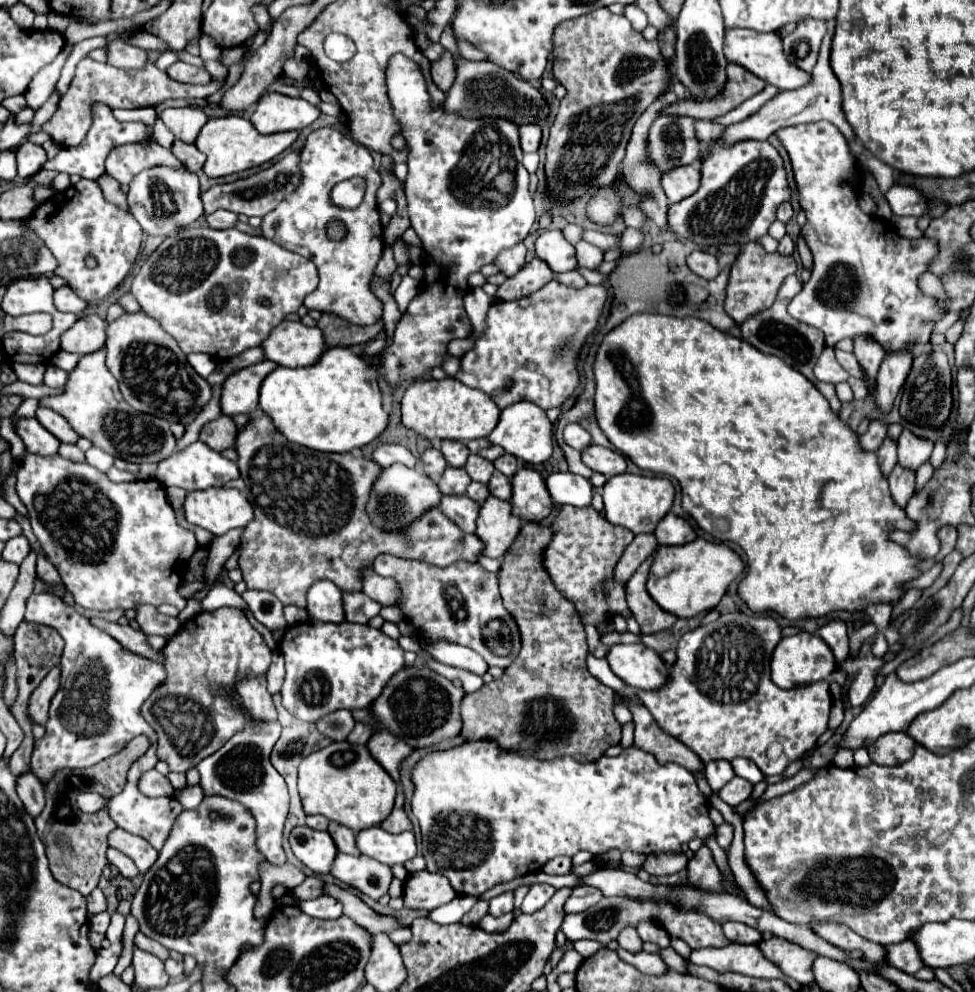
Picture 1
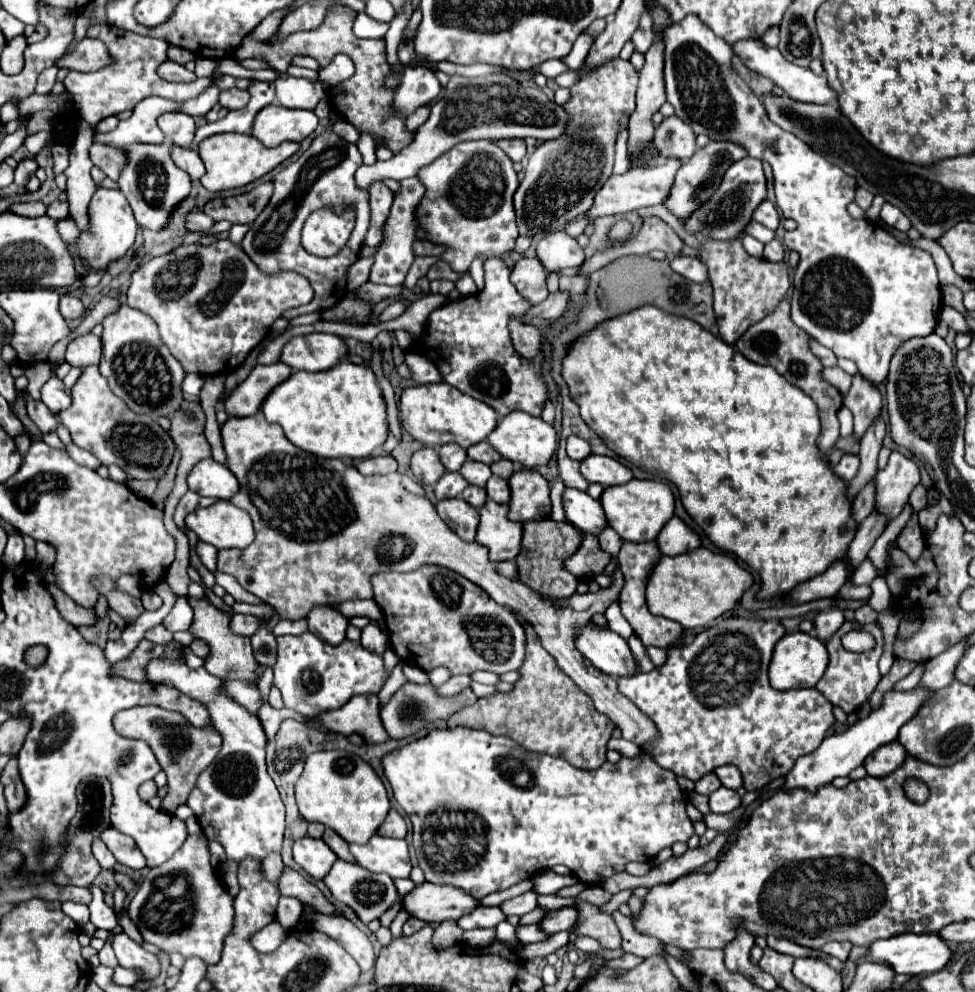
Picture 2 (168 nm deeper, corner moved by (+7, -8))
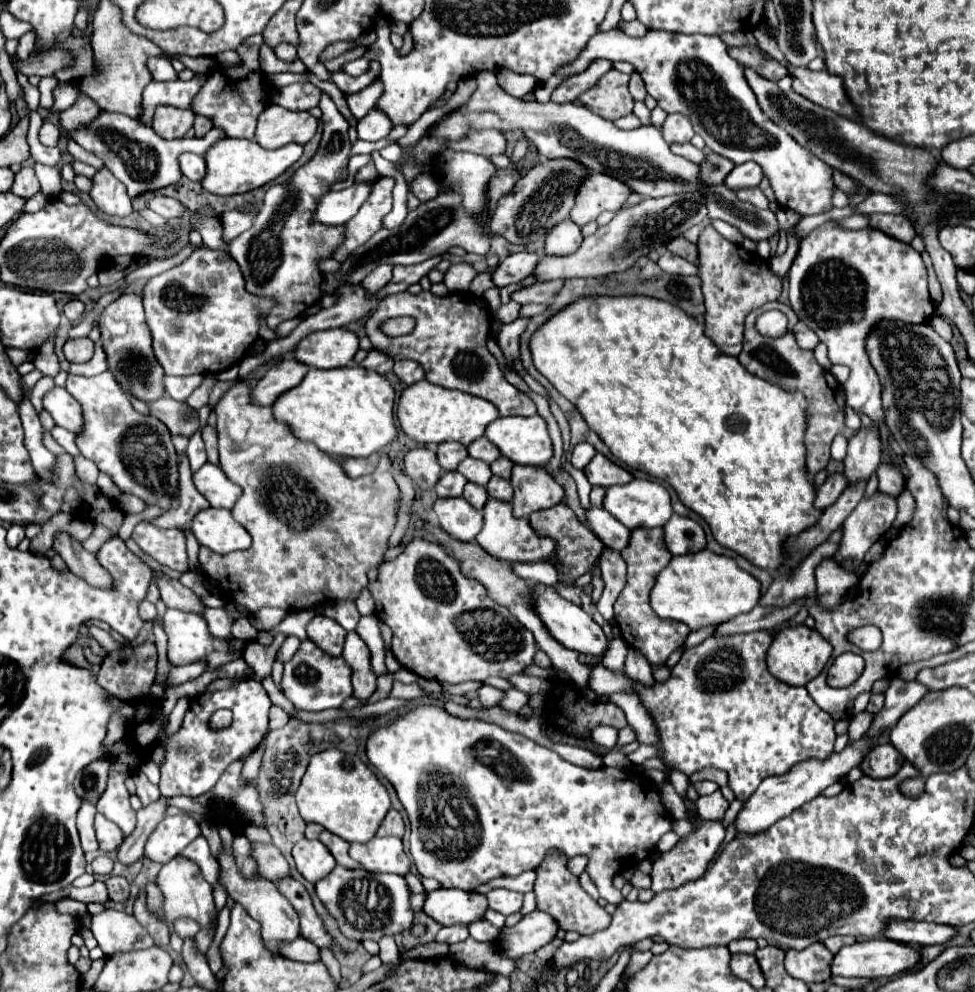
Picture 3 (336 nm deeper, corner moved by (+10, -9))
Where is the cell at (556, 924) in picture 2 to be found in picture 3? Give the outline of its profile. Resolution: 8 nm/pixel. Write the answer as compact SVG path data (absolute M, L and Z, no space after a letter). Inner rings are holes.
M534 911L522 917L522 921L514 927L504 927L504 935L498 941L498 947L504 955L518 959L550 943L556 933L558 923L550 915L544 915L544 911Z

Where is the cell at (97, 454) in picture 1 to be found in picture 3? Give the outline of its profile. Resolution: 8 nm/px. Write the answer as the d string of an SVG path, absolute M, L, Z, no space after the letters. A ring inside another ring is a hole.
M54 427L52 429L52 437L64 447L64 451L66 453L70 453L70 455L80 455L80 451L78 451L78 447L76 447L76 443L74 443L74 433L70 433L70 431L66 431L66 429L62 429L62 427Z

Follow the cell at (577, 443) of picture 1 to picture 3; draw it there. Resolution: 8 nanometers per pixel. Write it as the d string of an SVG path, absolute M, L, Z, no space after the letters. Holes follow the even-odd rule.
M578 443L574 449L572 449L572 457L570 457L570 463L576 467L576 469L584 469L588 465L588 461L594 457L594 447L590 443Z

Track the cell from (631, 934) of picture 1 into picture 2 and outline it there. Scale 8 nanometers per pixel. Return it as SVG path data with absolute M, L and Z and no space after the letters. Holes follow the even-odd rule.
M579 898L575 900L573 906L577 910L577 922L573 926L577 936L591 936L603 948L619 948L621 946L621 934L619 934L619 928L611 914L607 914L599 906L579 900Z

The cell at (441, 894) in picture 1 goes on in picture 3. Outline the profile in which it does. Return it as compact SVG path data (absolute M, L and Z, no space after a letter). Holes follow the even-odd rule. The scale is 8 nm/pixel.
M436 889L426 893L424 913L438 921L440 925L454 925L454 923L472 923L482 919L484 911L488 909L486 895L476 891L460 891L460 889Z

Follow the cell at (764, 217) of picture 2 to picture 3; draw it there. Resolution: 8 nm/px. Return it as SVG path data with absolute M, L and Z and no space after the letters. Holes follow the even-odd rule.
M754 187L754 189L748 189L748 191L738 191L738 199L746 201L746 203L752 203L758 209L768 209L770 207L768 205L768 199L760 191L760 187Z

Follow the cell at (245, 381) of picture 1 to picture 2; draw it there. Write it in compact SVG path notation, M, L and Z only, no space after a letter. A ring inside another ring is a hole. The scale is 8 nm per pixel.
M283 362L277 364L257 364L253 368L253 372L249 374L249 378L245 382L241 382L235 392L227 398L225 402L225 412L227 414L235 414L235 416L251 416L255 414L261 404L265 402L267 394L279 386L283 380L287 380L291 376L291 368L283 366Z

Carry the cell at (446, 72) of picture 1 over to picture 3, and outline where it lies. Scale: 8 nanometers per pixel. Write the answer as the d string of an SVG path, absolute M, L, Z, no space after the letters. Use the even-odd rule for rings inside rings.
M370 161L368 165L364 165L358 173L356 173L356 181L372 181L378 179L378 171L374 167L374 161Z

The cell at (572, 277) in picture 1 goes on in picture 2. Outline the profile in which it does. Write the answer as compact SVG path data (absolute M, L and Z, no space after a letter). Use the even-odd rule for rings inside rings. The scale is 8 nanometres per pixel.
M565 292L549 294L547 300L533 306L533 310L527 310L527 314L521 318L521 322L529 324L535 318L539 318L539 320L555 320L555 318L559 318L563 314L563 310L567 306L567 300L569 300L569 294L565 294Z

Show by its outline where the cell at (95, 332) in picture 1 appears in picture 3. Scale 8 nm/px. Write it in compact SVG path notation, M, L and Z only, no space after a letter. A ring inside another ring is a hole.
M88 337L86 339L68 339L64 343L62 351L70 363L86 363L94 355L94 343Z

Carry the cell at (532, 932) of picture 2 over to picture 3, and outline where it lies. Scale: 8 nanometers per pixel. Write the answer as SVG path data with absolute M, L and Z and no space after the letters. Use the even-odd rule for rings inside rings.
M474 921L470 923L470 937L474 937L476 941L498 941L502 935L502 929L490 925L488 921ZM476 929L476 933L474 933Z

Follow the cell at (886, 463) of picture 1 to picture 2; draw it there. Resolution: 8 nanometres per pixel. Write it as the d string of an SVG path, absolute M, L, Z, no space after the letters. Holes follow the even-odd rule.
M869 482L857 494L857 498L853 500L853 506L851 506L851 516L857 524L861 524L873 512L873 498L875 498L875 486L873 486L873 482Z

